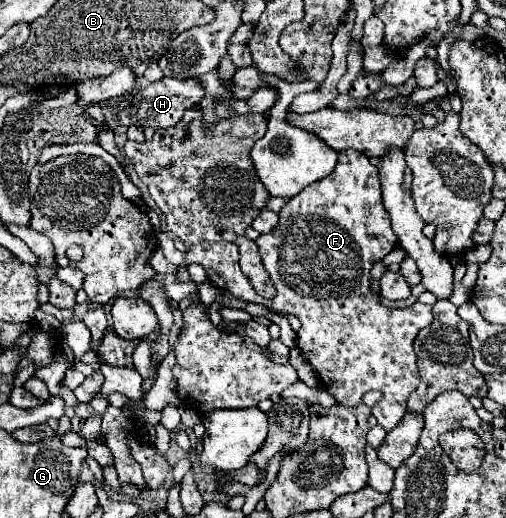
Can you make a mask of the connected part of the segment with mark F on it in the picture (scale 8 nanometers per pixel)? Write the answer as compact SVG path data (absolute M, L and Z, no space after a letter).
M344 149L344 151L340 151L340 153L338 153L336 169L334 169L328 177L324 177L324 179L320 179L320 181L308 185L304 191L300 191L298 195L294 195L294 197L288 201L288 205L280 211L280 221L278 221L278 225L274 227L274 231L270 231L270 233L266 233L266 235L260 235L258 247L260 247L260 257L262 257L262 261L264 261L264 267L266 267L266 271L270 273L270 279L272 279L272 283L274 283L274 287L276 287L276 291L278 291L278 293L276 293L276 299L270 299L270 301L258 297L258 295L254 293L250 281L246 281L246 277L242 275L239 265L239 248L238 245L234 245L234 243L228 243L228 241L218 241L218 243L206 241L206 243L200 243L200 245L192 245L192 247L184 253L184 261L186 261L188 265L190 265L190 263L202 265L202 267L206 269L206 273L208 273L208 281L210 281L212 285L216 285L218 289L228 291L230 295L234 295L234 297L238 297L238 299L242 301L258 303L258 305L262 305L262 307L266 307L266 309L270 309L270 311L274 311L276 315L282 315L282 317L296 315L296 317L300 319L300 323L302 323L302 327L300 327L300 331L298 331L298 347L300 347L300 351L306 355L306 359L310 361L310 365L314 367L314 371L318 373L318 379L320 379L322 387L324 387L328 393L332 393L332 395L336 397L338 403L342 403L342 405L346 405L346 407L360 405L360 403L362 403L362 395L364 395L366 391L372 391L372 389L382 391L382 399L372 407L372 415L378 419L378 425L380 425L380 427L384 427L386 431L392 431L392 429L402 421L402 417L406 415L406 401L408 401L408 395L410 395L410 393L418 387L418 383L420 383L418 367L416 367L416 355L414 355L412 343L414 343L418 331L420 331L422 327L428 327L428 325L432 323L432 309L430 309L428 305L422 305L420 301L416 301L410 309L392 309L392 307L382 305L380 299L378 299L378 295L374 295L374 293L370 291L370 283L368 283L368 281L372 279L372 277L370 277L372 265L378 263L380 259L384 259L384 257L396 247L396 235L394 235L394 231L392 231L392 227L390 227L390 215L388 215L388 211L382 207L380 177L378 177L378 173L376 173L376 167L368 161L366 155L362 155L362 153L354 151L354 149Z

